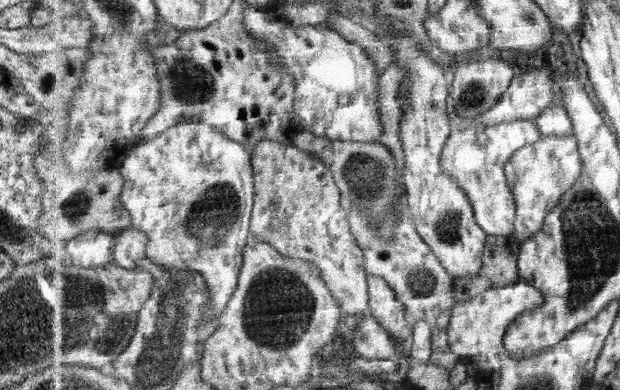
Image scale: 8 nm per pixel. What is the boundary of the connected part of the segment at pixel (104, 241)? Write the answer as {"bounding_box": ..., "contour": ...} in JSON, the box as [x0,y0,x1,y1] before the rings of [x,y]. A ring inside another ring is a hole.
{"bounding_box":[67,231,115,269],"contour":[[[95,231],[88,235],[78,236],[67,244],[70,255],[74,255],[74,261],[84,267],[98,269],[115,261],[113,235]]]}

